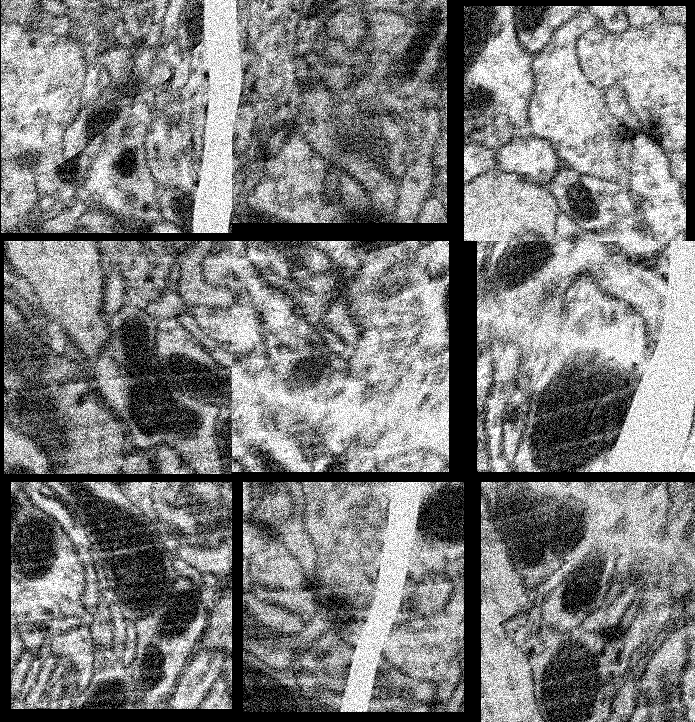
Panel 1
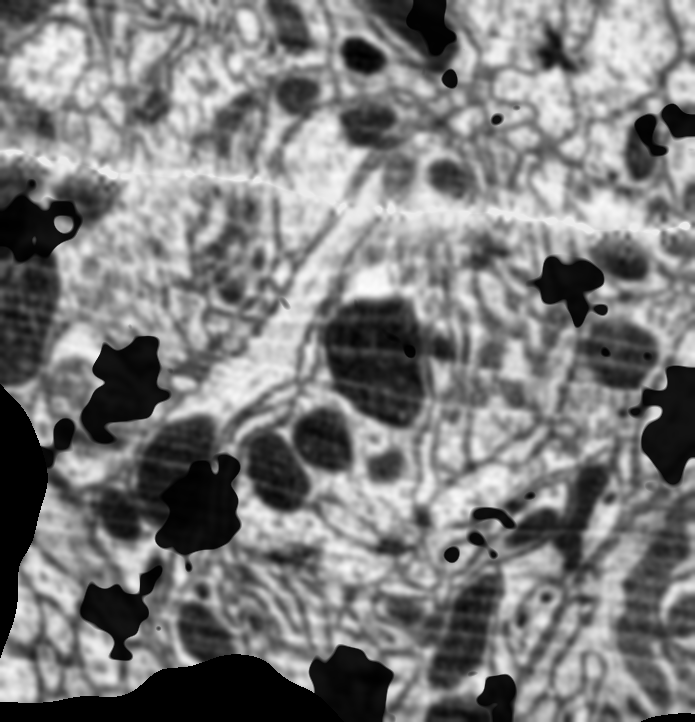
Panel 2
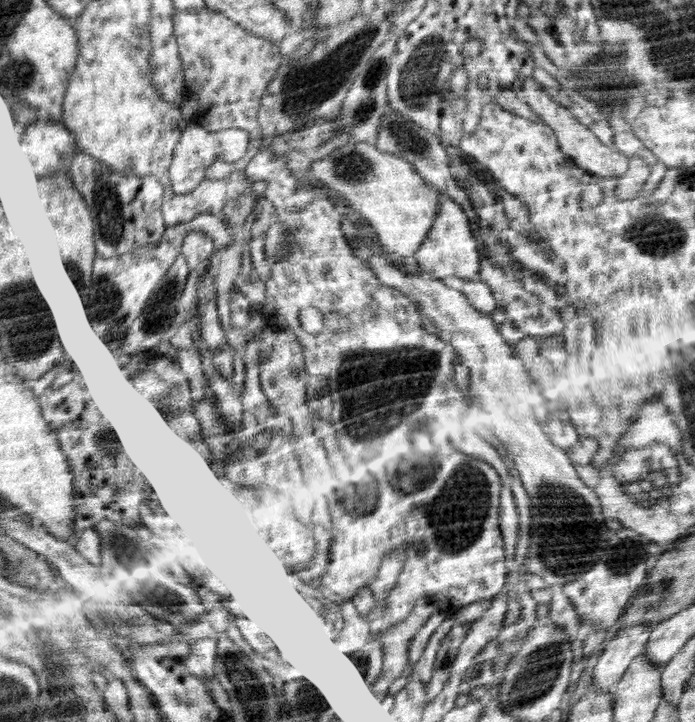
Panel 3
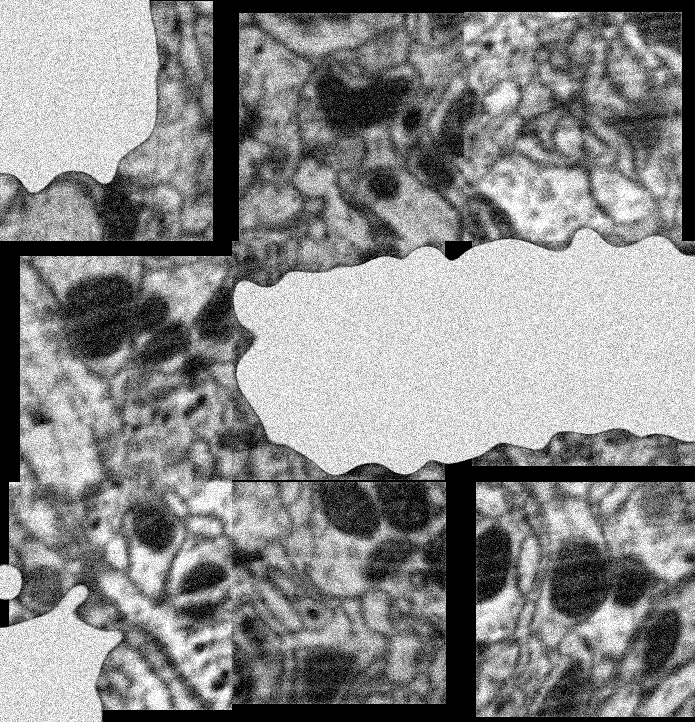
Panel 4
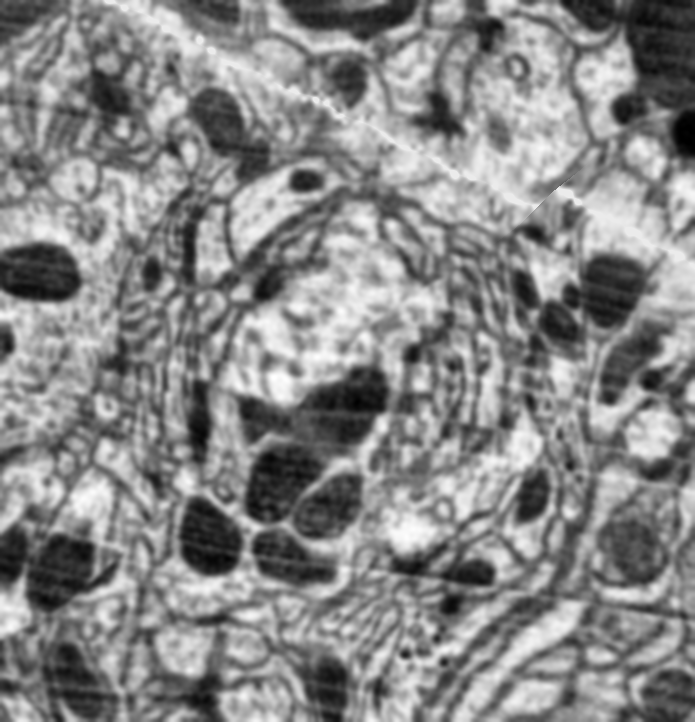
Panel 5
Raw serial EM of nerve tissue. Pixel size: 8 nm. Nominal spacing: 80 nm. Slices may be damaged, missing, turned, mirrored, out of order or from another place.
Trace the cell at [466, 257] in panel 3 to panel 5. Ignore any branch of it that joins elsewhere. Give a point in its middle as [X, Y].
[211, 259]

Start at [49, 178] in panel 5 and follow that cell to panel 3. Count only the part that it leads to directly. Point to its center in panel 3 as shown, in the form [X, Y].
[577, 143]

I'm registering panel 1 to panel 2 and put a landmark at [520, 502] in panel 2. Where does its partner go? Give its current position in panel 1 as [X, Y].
[200, 345]

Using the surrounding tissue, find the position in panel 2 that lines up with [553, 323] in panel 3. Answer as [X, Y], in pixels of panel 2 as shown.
[215, 302]

